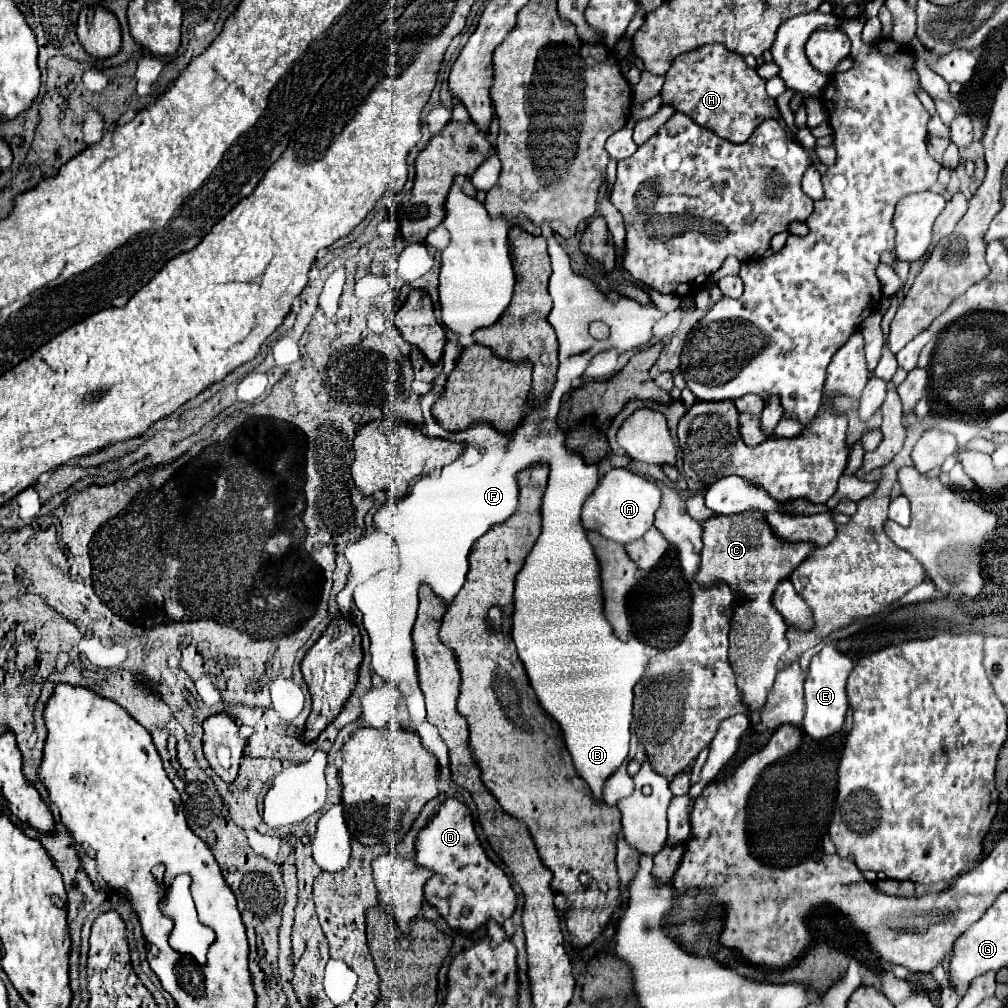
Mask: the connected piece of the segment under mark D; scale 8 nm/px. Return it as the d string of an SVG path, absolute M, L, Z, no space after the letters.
M446 799L432 821L418 833L416 863L434 871L434 877L424 885L424 895L452 929L474 931L488 919L504 925L516 909L516 895L506 873L486 857L474 831L472 813L458 799Z

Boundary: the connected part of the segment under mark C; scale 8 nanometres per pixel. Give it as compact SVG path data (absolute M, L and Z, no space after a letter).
M748 511L748 515L718 515L708 519L702 525L702 563L694 575L694 581L702 587L710 589L724 581L734 593L728 661L748 715L766 705L766 695L772 689L780 659L788 651L788 625L772 603L774 591L804 561L808 549L814 547L812 543L788 543L778 539L762 515L760 511Z

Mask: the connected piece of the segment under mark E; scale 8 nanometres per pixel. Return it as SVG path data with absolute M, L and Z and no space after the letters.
M824 645L820 653L816 653L808 667L808 677L804 683L804 721L802 729L814 737L814 739L826 739L834 733L838 733L844 725L844 717L848 711L846 701L846 679L852 671L852 661L842 651L838 651L834 645Z

